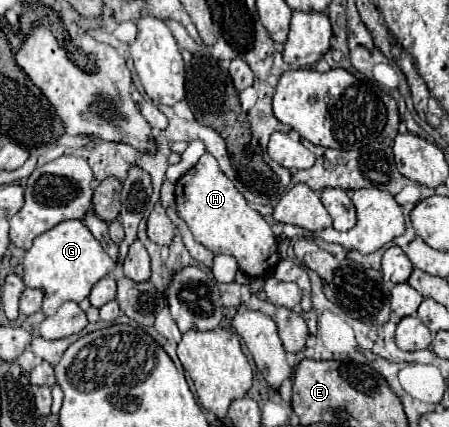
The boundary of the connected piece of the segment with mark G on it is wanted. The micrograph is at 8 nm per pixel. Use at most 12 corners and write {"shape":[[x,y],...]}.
{"shape":[[82,220],[36,236],[24,284],[42,312],[84,300],[116,266]]}

